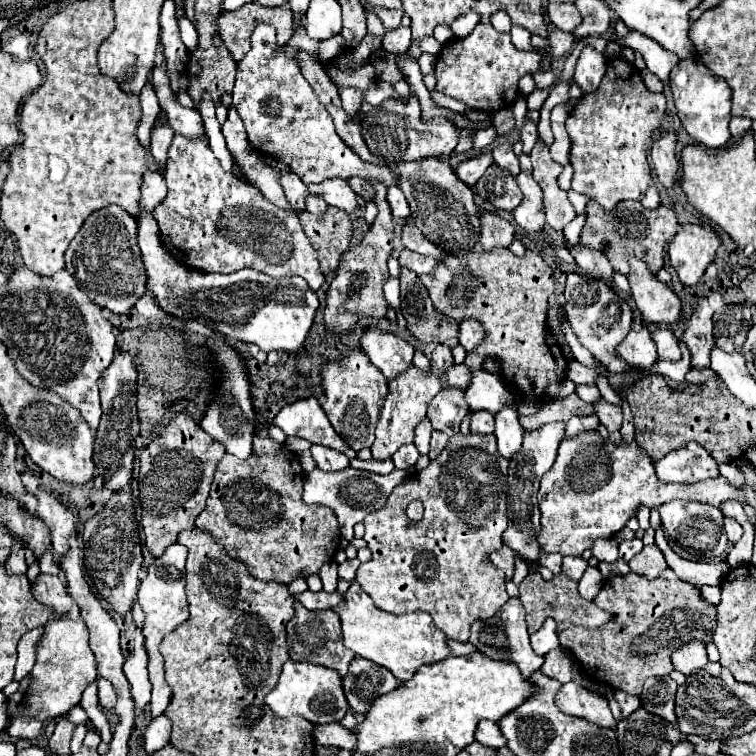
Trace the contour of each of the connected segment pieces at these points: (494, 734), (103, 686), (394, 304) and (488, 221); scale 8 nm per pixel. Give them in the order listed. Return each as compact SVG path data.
M480 721L478 729L476 729L476 741L480 741L482 745L490 747L490 749L500 749L506 745L506 739L500 731L500 727L494 721Z
M98 679L98 699L100 699L100 707L104 711L112 711L114 705L116 705L116 693L114 693L114 687L110 685L110 681L106 679Z
M390 277L386 283L384 283L384 297L386 301L390 303L392 309L400 311L400 291L398 291L398 279Z
M486 213L486 217L482 217L482 239L480 245L484 251L496 249L496 247L510 247L510 243L514 241L514 227L512 223L508 223L506 219Z

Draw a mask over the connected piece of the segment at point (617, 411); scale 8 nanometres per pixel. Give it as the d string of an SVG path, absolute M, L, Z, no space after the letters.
M604 399L598 401L600 405L594 405L596 409L596 415L598 419L602 421L602 425L614 433L614 431L620 431L620 425L622 425L622 407L618 405L612 405L612 403L606 403Z

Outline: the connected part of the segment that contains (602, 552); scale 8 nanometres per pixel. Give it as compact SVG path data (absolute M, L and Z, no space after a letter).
M614 537L610 539L596 539L592 545L592 555L598 561L616 561L618 559L618 541Z

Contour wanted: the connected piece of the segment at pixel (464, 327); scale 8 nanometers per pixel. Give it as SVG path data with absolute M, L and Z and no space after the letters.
M466 319L460 323L460 345L466 351L474 351L484 339L484 329L478 325L478 321Z

